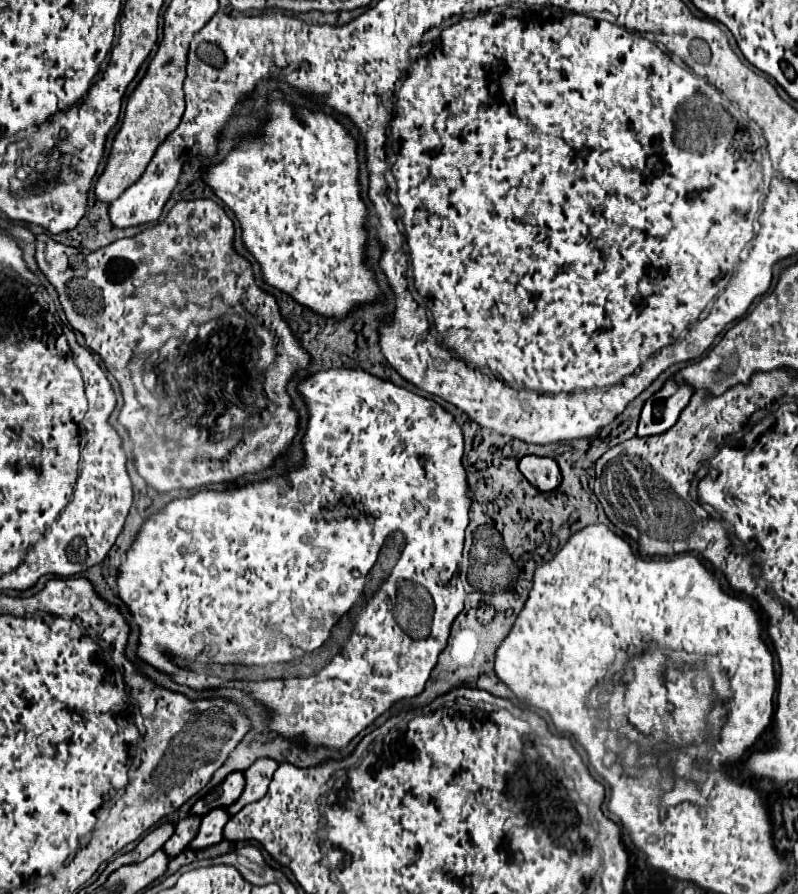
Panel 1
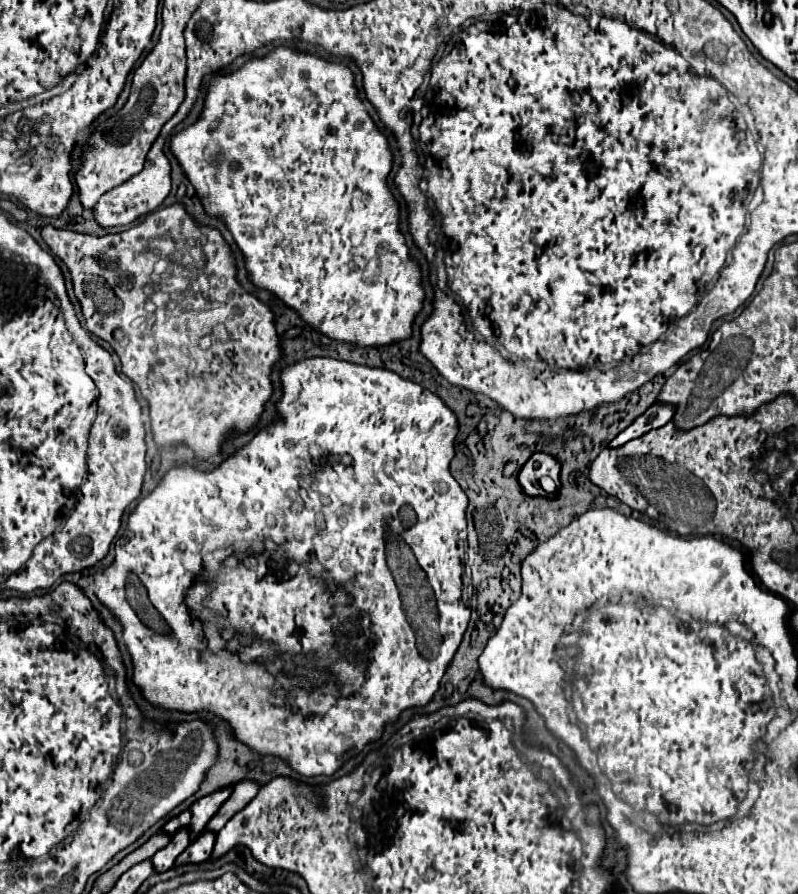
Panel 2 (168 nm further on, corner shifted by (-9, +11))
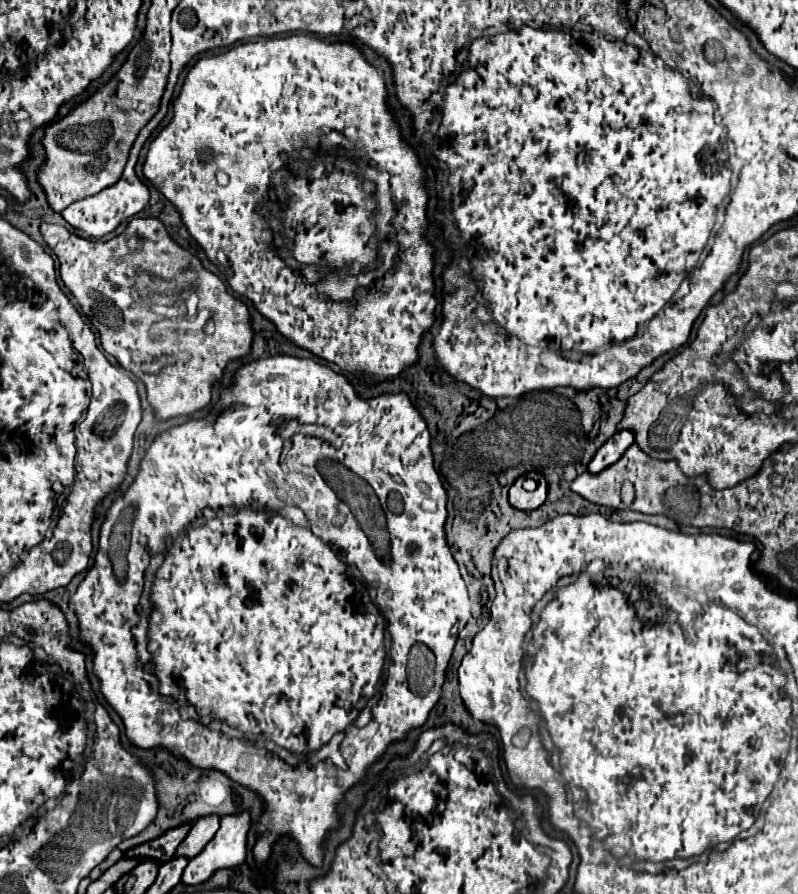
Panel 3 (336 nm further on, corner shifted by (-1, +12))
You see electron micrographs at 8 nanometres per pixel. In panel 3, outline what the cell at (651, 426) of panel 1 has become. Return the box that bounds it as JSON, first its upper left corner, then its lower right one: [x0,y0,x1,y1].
[589,429,635,473]

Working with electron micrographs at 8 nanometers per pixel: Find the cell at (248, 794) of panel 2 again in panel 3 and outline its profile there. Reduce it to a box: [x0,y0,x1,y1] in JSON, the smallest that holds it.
[177,815,219,857]

